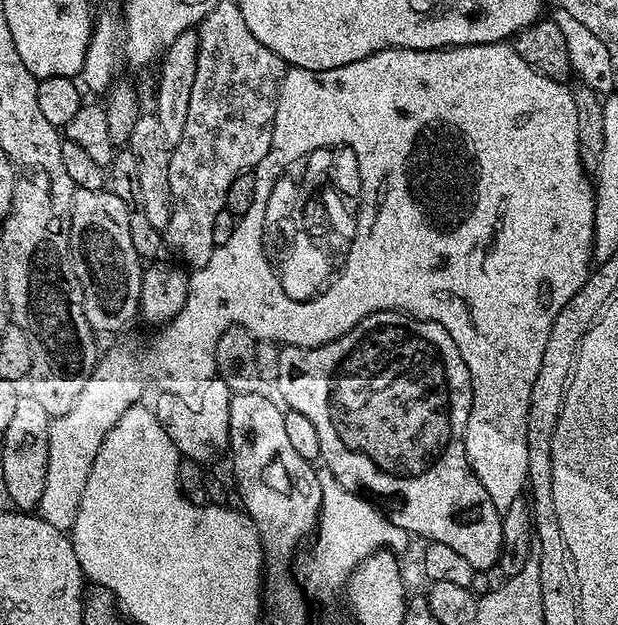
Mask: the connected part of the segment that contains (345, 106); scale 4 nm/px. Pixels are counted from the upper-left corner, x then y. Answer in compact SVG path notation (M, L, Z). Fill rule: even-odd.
M506 42L444 47L437 51L390 47L361 61L324 71L301 69L295 65L284 70L279 80L271 151L265 153L253 174L253 205L249 205L247 212L236 222L235 232L228 243L216 246L213 257L209 257L209 265L190 272L187 300L183 308L144 351L136 355L127 347L111 347L105 351L85 383L81 397L77 397L66 415L52 418L45 493L41 493L37 514L58 531L70 532L75 526L75 514L81 505L81 493L85 493L85 481L89 481L89 469L93 469L93 461L97 461L97 449L101 449L101 441L105 441L109 429L121 421L121 415L127 409L140 402L139 394L150 383L156 383L160 392L189 393L197 389L197 385L216 378L215 350L225 329L233 325L243 327L256 340L288 347L323 348L378 311L401 311L414 319L428 319L445 328L449 337L453 337L471 378L471 412L462 437L467 460L481 485L485 485L485 493L493 497L493 505L497 505L500 512L509 509L509 505L513 505L513 501L517 501L527 487L529 401L533 397L533 381L537 381L537 373L541 373L541 356L545 354L545 341L549 341L549 329L553 329L557 313L565 309L565 301L569 301L569 297L573 297L573 293L585 285L593 270L591 247L595 224L595 188L579 160L577 105L572 88L537 73L537 69L521 61L514 46Z

